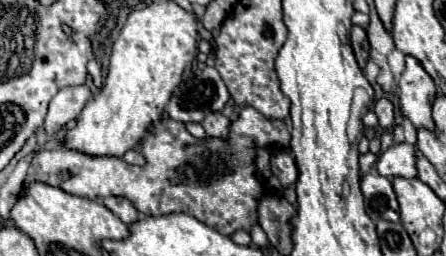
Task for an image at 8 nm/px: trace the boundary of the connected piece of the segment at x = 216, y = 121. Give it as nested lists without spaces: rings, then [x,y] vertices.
[[[209,112],[205,118],[203,118],[203,128],[207,132],[207,136],[227,136],[227,128],[229,128],[229,118],[223,116],[221,112]]]

